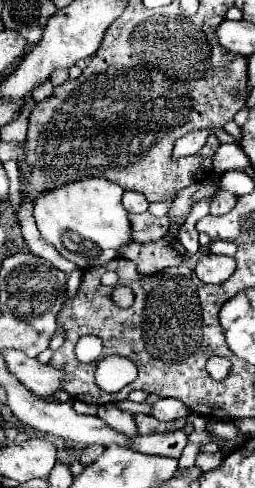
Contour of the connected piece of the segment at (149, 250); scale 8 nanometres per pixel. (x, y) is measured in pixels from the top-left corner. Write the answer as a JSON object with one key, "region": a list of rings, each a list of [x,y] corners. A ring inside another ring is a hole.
{"region":[[[170,235],[162,237],[156,243],[136,243],[132,241],[122,251],[124,259],[136,263],[140,275],[156,275],[168,267],[178,267],[182,263],[182,255],[170,247]]]}

